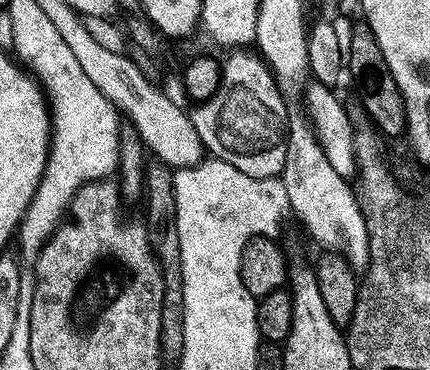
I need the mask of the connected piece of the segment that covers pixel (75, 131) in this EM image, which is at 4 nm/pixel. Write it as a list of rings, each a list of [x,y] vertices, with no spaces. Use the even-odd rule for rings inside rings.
[[[60,34],[57,39],[45,39],[45,71],[37,67],[37,59],[22,63],[37,79],[46,93],[51,110],[51,140],[48,161],[35,197],[17,230],[22,260],[34,260],[42,245],[62,222],[74,194],[85,183],[110,178],[119,166],[120,114],[93,85],[83,72],[75,53],[67,47]]]

